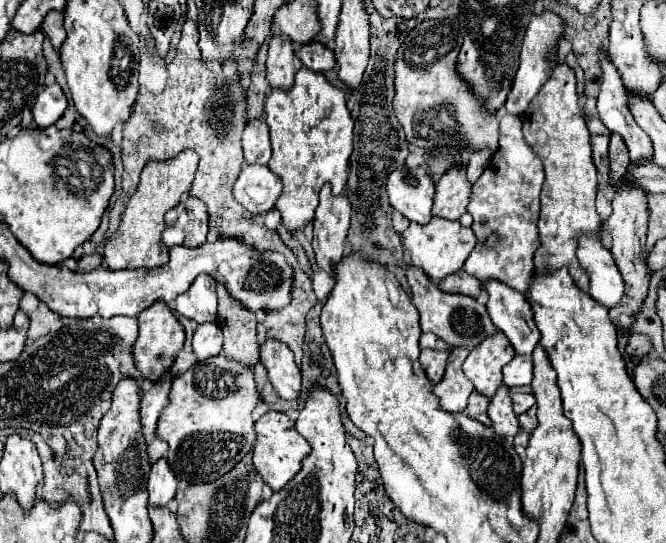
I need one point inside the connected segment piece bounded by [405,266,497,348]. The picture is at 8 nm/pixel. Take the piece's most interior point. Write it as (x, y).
(459, 320)

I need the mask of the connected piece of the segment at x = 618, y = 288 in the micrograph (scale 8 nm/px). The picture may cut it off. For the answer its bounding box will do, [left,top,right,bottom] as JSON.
[577,234,623,308]

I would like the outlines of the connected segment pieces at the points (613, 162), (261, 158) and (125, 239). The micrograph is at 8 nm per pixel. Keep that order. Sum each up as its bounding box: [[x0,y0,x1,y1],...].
[[609,134,629,186],[243,120,271,164],[101,152,197,270]]

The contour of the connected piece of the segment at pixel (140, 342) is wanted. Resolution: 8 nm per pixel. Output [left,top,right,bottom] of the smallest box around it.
[133,302,185,382]

